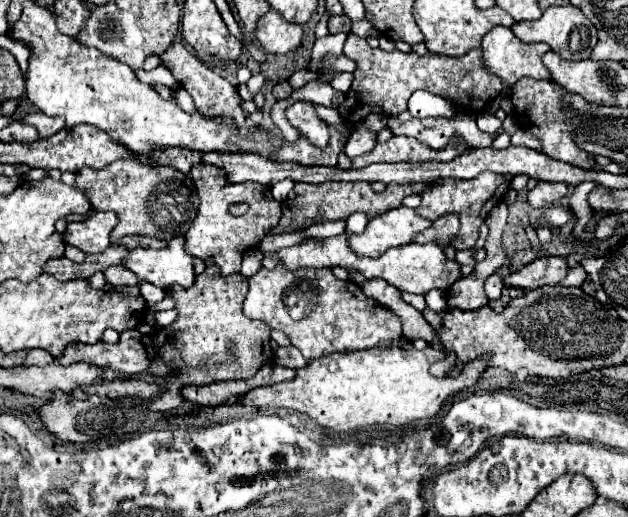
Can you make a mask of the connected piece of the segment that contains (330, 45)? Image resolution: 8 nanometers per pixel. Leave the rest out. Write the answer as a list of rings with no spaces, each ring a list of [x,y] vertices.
[[[328,34],[326,38],[318,38],[314,42],[312,48],[312,62],[310,62],[310,70],[312,72],[320,72],[322,64],[328,56],[342,56],[342,46],[344,46],[346,34]]]

